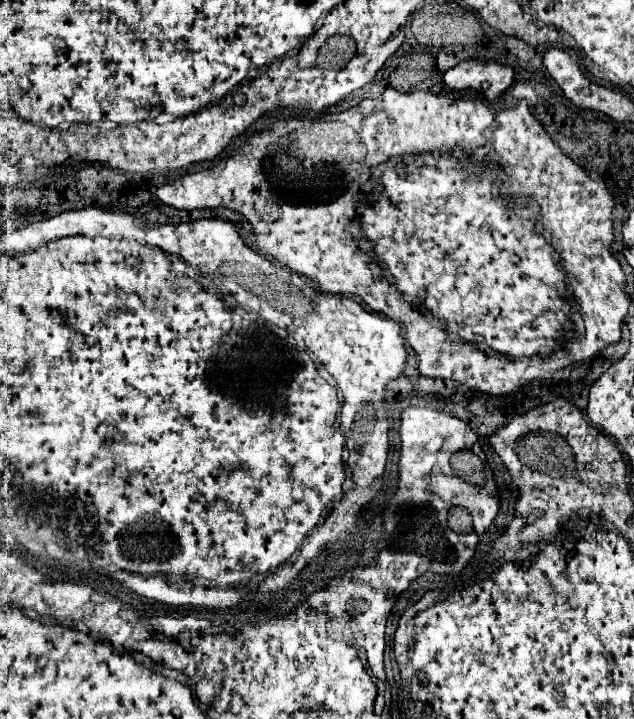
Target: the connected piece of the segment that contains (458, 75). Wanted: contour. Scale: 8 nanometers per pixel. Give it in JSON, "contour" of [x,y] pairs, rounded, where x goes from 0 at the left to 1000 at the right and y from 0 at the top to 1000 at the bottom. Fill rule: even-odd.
{"contour":[[[735,85],[700,102],[697,121],[703,129],[726,129],[744,124],[759,128],[771,143],[778,143],[808,118],[808,110],[811,99],[801,90]],[[760,115],[770,115],[773,121],[760,127]]]}

